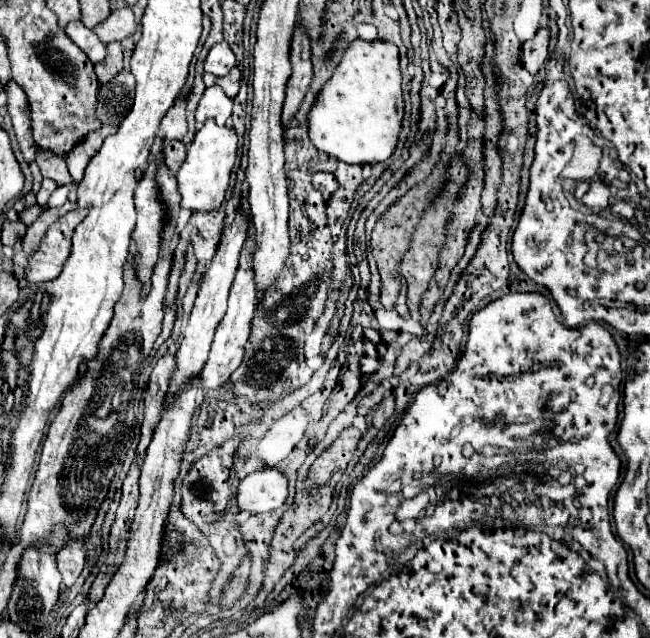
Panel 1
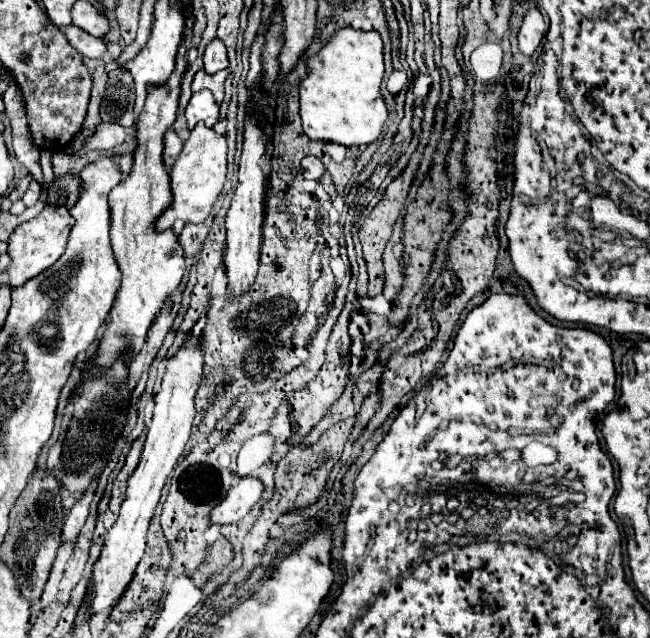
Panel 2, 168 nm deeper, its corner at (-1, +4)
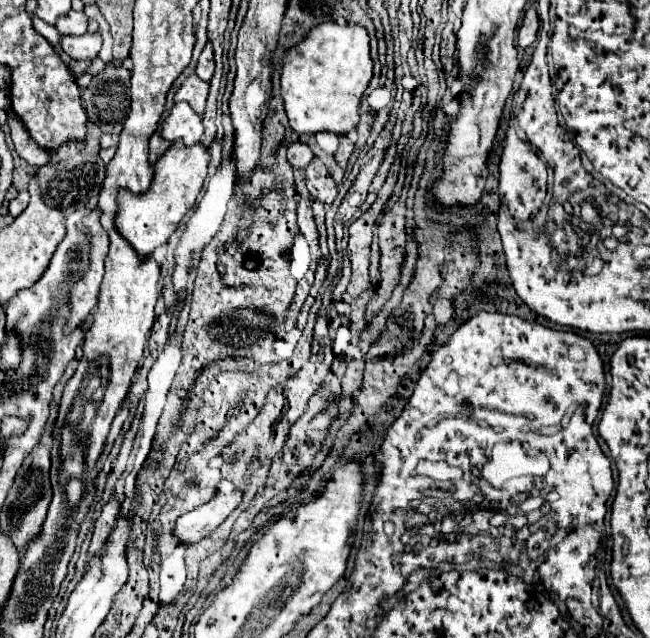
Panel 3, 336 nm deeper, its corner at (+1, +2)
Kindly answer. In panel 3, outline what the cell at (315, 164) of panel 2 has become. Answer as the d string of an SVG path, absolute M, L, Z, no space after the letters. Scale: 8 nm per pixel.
M296 140L296 142L292 142L292 144L288 146L286 156L288 156L288 162L290 162L294 168L300 168L300 170L306 168L306 166L310 164L310 160L314 158L312 150L310 150L304 142L300 142L300 140Z

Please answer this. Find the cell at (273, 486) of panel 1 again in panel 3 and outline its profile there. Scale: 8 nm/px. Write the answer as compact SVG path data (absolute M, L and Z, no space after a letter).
M234 490L230 494L216 494L210 502L194 508L192 512L182 514L174 524L174 538L182 544L196 544L204 536L208 536L214 528L218 528L232 510L240 504L242 492Z

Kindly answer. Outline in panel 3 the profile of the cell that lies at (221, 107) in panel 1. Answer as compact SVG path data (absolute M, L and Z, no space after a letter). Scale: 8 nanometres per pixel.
M186 102L174 104L174 108L168 112L166 120L162 122L160 134L168 142L182 140L186 146L194 146L200 142L200 138L204 134L202 118Z

